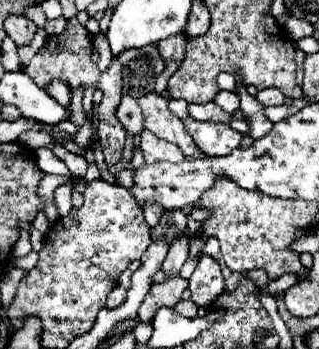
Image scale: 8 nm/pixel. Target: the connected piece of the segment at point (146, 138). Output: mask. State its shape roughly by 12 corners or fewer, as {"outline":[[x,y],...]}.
{"outline":[[141,134],[141,152],[147,164],[185,158],[177,144]]}

